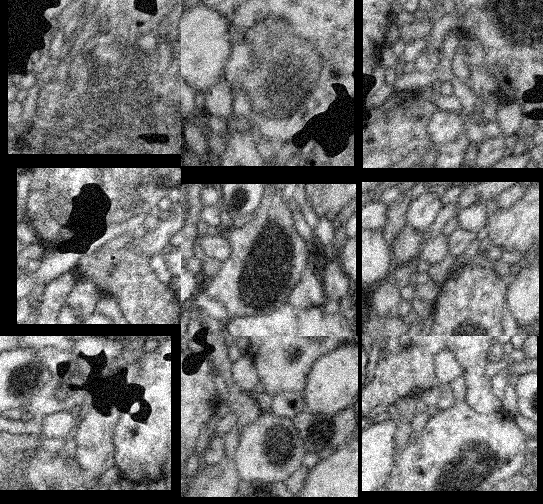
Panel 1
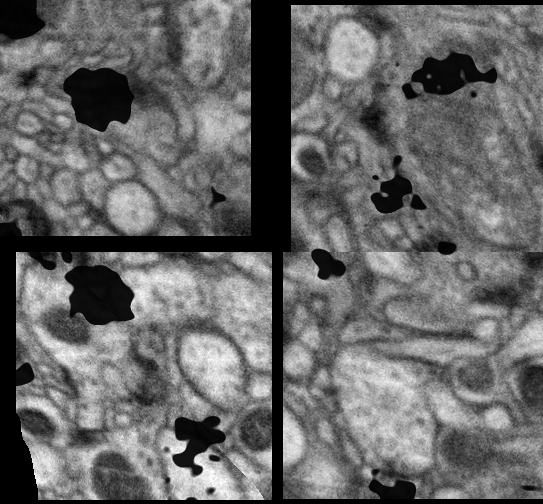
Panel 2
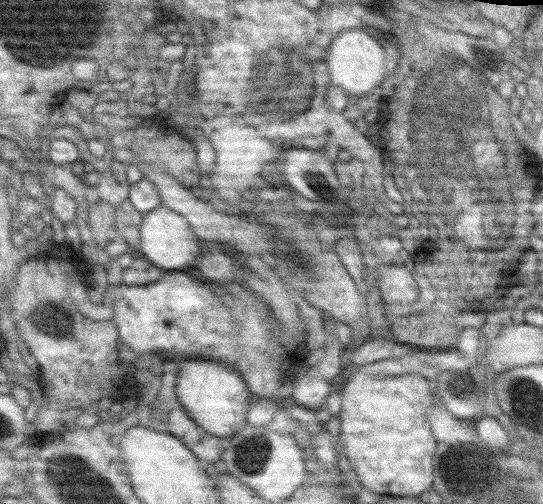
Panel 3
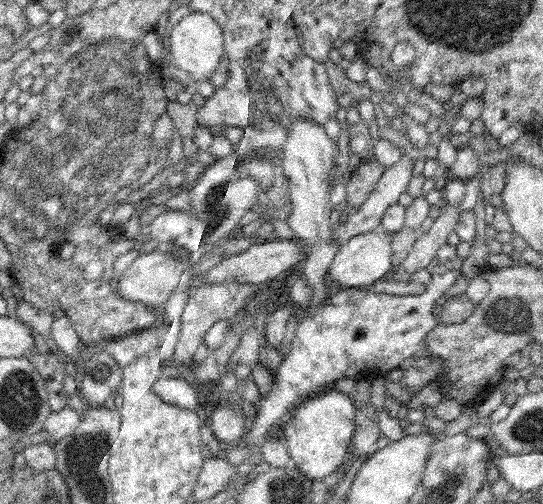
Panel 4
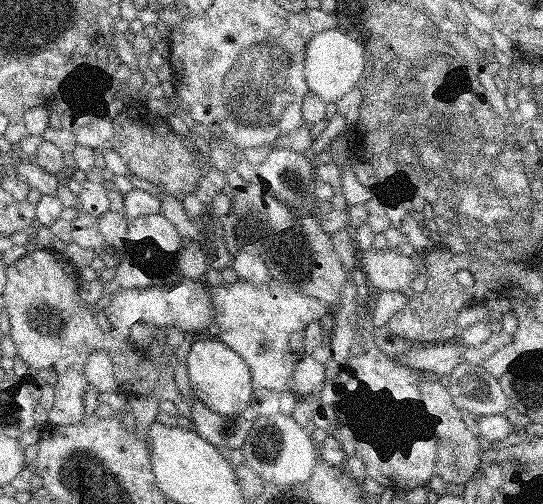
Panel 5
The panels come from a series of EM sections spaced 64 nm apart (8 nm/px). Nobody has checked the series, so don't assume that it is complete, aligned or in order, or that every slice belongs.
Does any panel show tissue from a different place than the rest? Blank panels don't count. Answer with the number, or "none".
none

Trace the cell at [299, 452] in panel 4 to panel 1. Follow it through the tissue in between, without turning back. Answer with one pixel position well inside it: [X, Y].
[338, 379]

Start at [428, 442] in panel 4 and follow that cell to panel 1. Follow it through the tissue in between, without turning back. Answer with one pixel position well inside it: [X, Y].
[353, 478]

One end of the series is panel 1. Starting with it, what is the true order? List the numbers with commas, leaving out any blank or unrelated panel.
1, 5, 2, 3, 4

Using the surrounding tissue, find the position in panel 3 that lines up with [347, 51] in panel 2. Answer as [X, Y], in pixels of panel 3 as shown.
[349, 62]

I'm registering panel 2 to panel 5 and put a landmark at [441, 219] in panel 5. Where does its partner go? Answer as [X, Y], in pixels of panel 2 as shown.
[441, 218]

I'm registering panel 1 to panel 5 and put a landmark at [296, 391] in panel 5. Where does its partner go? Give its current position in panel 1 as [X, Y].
[255, 392]

